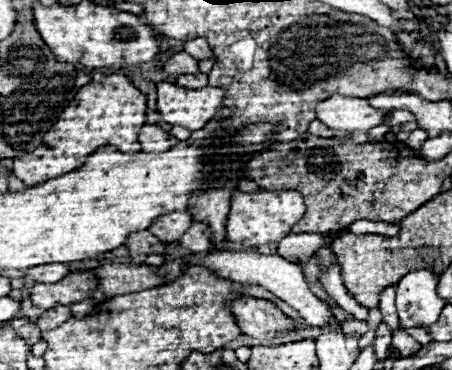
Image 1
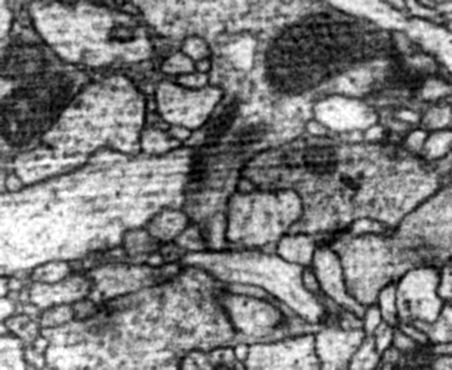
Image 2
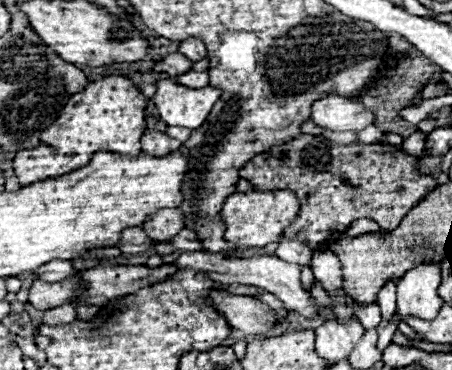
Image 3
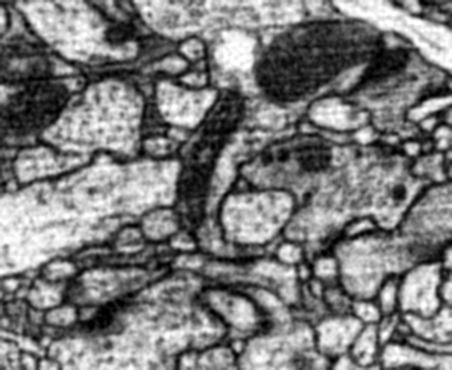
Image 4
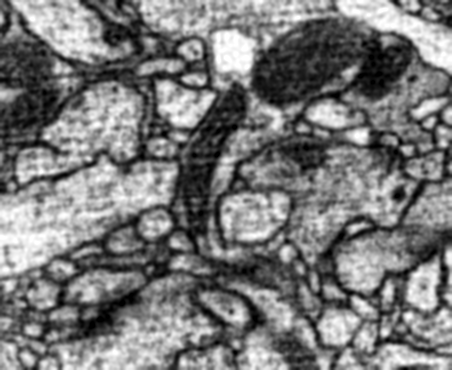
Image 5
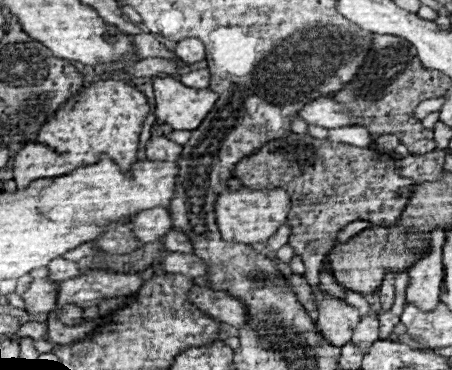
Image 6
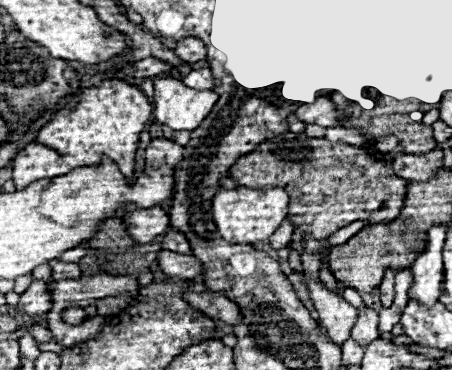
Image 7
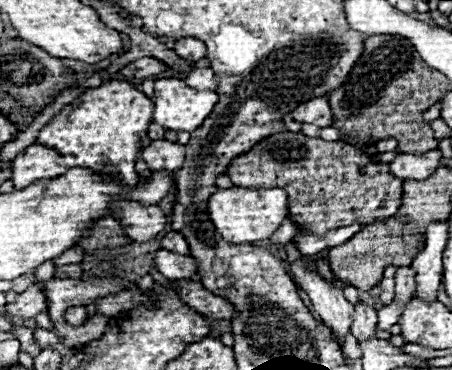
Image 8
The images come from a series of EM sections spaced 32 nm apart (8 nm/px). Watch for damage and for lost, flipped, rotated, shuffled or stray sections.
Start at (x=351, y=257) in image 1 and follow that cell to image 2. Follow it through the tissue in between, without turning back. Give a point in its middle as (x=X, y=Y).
(x=370, y=262)

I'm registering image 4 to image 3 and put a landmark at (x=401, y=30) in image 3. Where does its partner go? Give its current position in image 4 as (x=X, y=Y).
(x=401, y=30)

